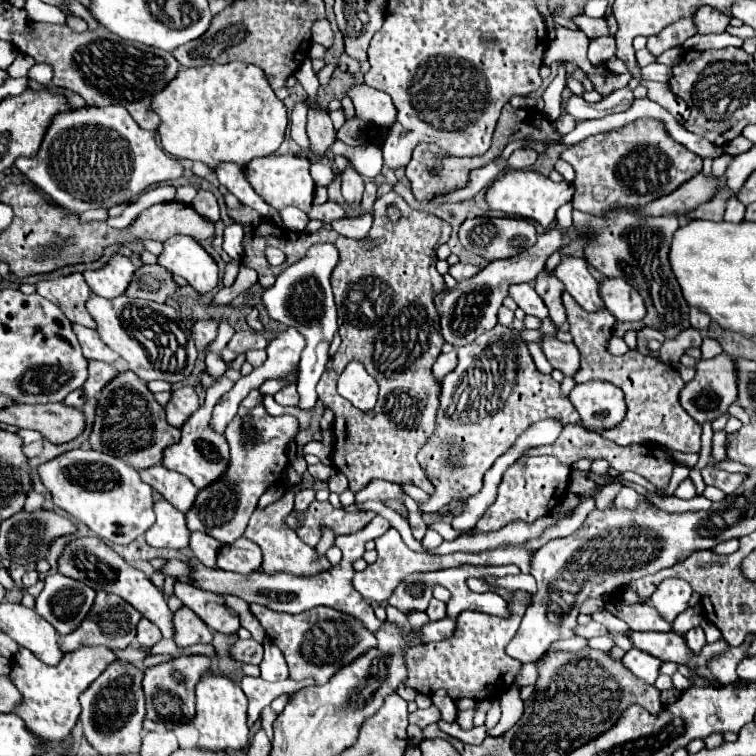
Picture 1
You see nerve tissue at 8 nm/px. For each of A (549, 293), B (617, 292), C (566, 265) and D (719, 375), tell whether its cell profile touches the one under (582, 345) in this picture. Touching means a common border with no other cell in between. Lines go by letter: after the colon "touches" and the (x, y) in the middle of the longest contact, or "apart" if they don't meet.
A: touches (563, 304)
B: touches (611, 314)
C: touches (580, 305)
D: touches (684, 408)

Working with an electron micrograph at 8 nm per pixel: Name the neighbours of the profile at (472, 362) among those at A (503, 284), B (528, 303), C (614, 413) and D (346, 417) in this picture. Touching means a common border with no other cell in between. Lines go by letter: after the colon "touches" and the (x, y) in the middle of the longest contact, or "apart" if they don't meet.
A: touches (478, 336)
B: apart
C: touches (575, 410)
D: touches (426, 440)

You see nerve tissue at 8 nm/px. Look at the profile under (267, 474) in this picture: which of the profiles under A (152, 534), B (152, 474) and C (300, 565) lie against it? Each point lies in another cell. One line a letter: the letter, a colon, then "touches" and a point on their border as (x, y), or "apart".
A: touches (186, 524)
B: touches (193, 502)
C: touches (248, 521)

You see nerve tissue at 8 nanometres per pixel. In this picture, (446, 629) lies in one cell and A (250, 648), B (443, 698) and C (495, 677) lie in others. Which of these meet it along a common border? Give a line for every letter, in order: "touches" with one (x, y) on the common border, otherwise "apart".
A: apart
B: apart
C: touches (441, 639)

